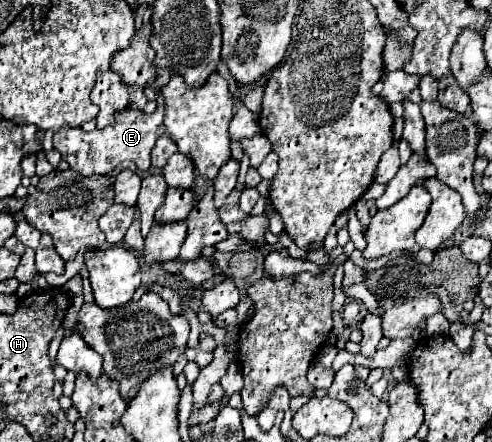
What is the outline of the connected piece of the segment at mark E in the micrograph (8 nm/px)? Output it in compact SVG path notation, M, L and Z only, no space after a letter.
M161 93L156 99L157 108L153 114L145 114L141 110L131 110L125 108L115 114L115 124L99 130L95 128L93 132L85 132L81 128L71 128L63 126L61 130L55 132L53 136L53 146L61 152L63 160L77 170L81 176L93 176L93 174L107 174L113 170L117 164L123 160L133 160L139 170L149 170L151 166L151 150L157 142L157 138L165 132L165 100Z

